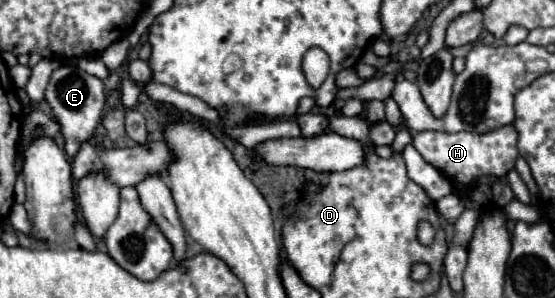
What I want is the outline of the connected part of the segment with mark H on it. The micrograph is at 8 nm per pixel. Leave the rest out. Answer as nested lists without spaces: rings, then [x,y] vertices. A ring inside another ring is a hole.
[[[504,125],[500,129],[488,133],[440,133],[440,131],[420,131],[414,133],[412,143],[418,153],[438,171],[442,171],[456,185],[470,185],[482,175],[506,175],[514,169],[514,161],[518,159],[516,149],[516,129],[512,125]]]

